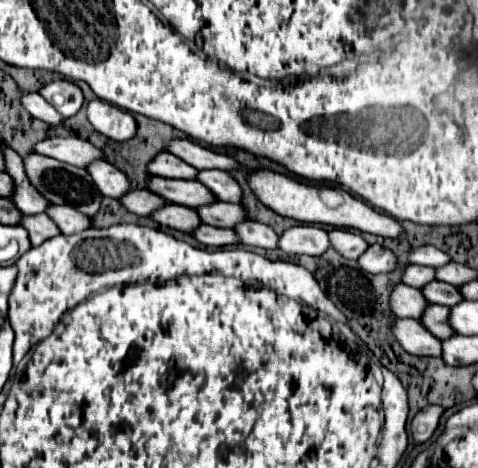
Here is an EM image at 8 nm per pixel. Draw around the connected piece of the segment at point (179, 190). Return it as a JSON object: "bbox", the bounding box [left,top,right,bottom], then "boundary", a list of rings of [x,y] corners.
{"bbox":[149,177,217,207],"boundary":[[[151,177],[149,189],[169,203],[185,205],[185,207],[203,207],[209,203],[215,203],[217,197],[197,181],[179,181],[179,179],[165,179],[165,177]]]}

